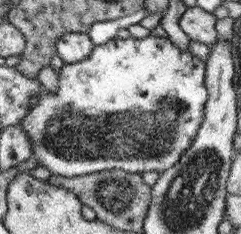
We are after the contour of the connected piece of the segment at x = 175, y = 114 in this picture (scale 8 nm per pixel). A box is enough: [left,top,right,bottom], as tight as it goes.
[17,35,208,177]

